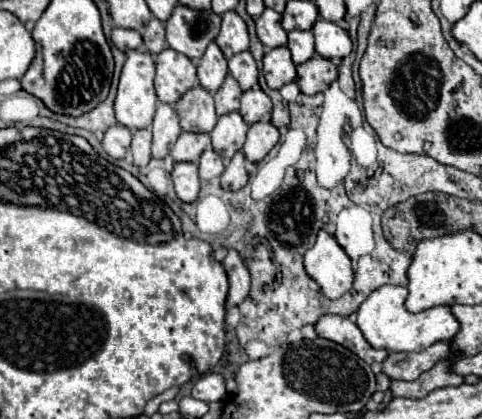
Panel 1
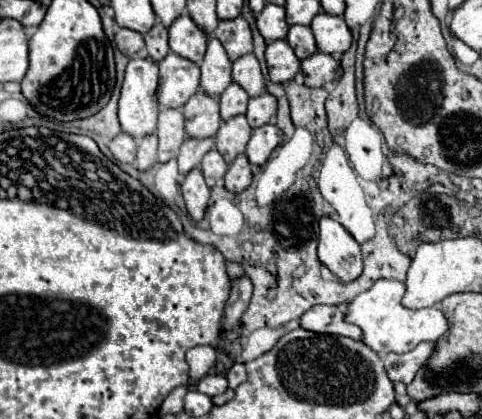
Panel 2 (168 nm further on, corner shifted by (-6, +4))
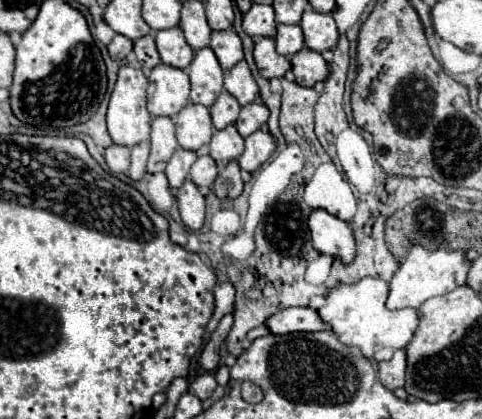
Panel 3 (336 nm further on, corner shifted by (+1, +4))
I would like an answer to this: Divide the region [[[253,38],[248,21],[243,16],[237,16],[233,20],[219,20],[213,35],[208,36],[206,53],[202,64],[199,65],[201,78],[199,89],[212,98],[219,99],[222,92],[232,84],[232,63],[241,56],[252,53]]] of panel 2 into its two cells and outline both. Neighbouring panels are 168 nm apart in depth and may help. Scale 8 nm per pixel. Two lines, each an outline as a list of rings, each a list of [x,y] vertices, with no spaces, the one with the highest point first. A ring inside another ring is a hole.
[[[243,16],[233,20],[219,20],[213,36],[220,40],[233,63],[241,56],[252,53],[253,38],[248,21]]]
[[[209,35],[206,53],[202,64],[199,65],[201,72],[199,89],[204,94],[219,99],[228,85],[232,84],[232,63],[220,40]]]

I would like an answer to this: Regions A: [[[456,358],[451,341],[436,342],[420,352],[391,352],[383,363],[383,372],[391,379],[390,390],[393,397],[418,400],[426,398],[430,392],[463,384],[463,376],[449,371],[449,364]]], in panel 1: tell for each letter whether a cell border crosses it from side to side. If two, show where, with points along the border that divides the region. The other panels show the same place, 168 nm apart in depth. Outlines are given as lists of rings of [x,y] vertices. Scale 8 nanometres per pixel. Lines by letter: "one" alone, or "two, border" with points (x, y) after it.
A: two, border (455, 355), (438, 361), (414, 379), (391, 380)

